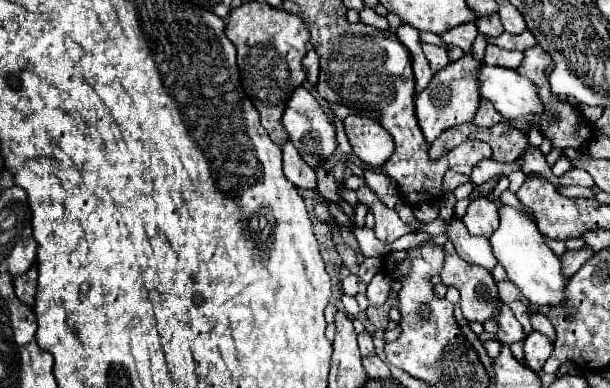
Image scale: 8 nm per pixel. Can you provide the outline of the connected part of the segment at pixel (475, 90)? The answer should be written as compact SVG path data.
M471 52L465 54L465 58L449 64L441 72L437 72L431 80L431 84L417 94L415 98L415 118L419 118L419 128L423 130L423 136L427 138L427 144L433 144L433 140L453 126L471 122L471 118L477 112L479 106L479 84L477 84L477 70L481 64L471 56Z

